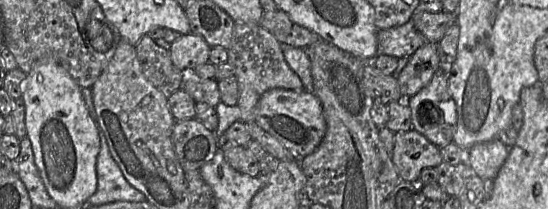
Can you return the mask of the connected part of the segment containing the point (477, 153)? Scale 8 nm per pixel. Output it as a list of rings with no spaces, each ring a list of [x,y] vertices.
[[[498,139],[481,142],[466,151],[467,161],[482,179],[494,180],[508,157],[510,148]]]

